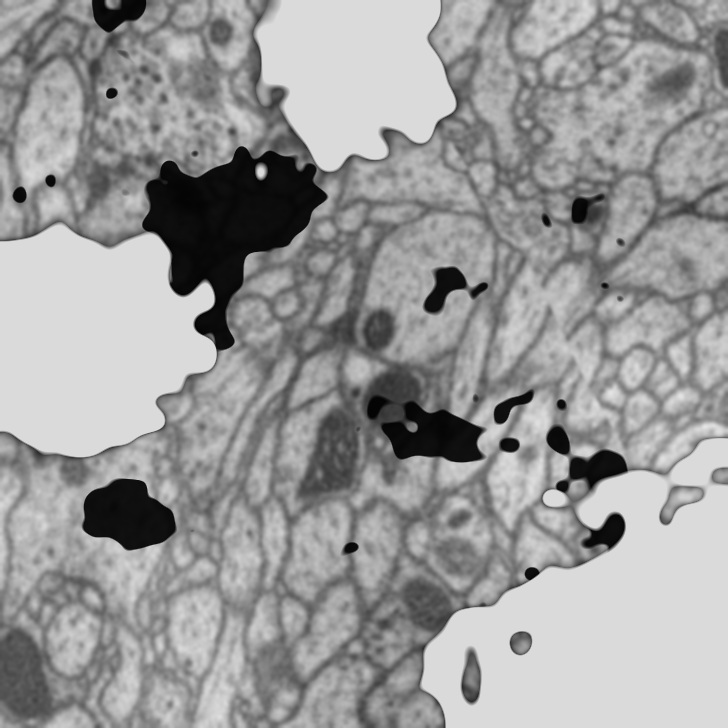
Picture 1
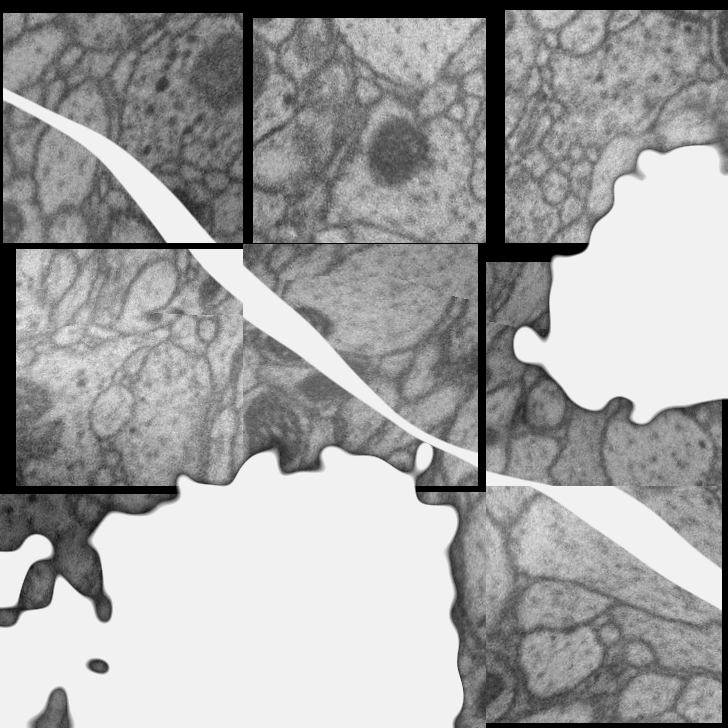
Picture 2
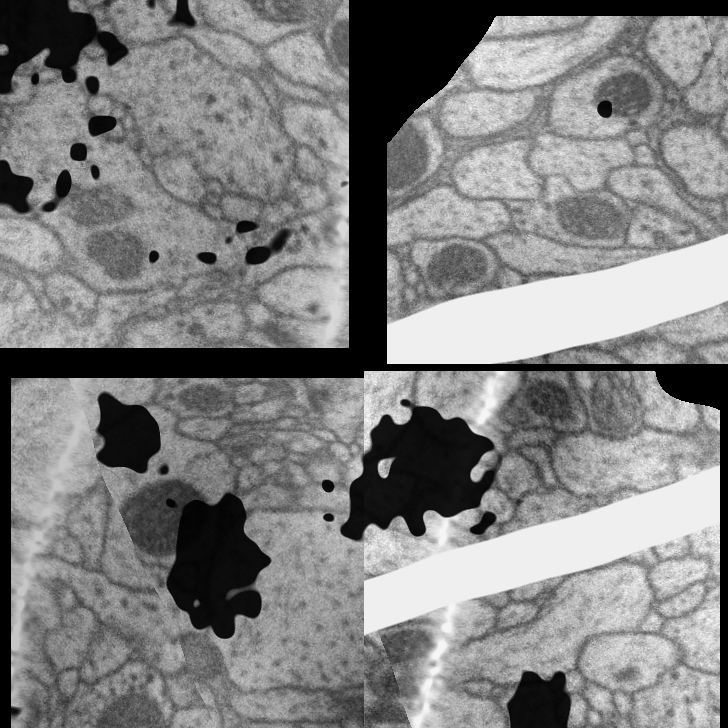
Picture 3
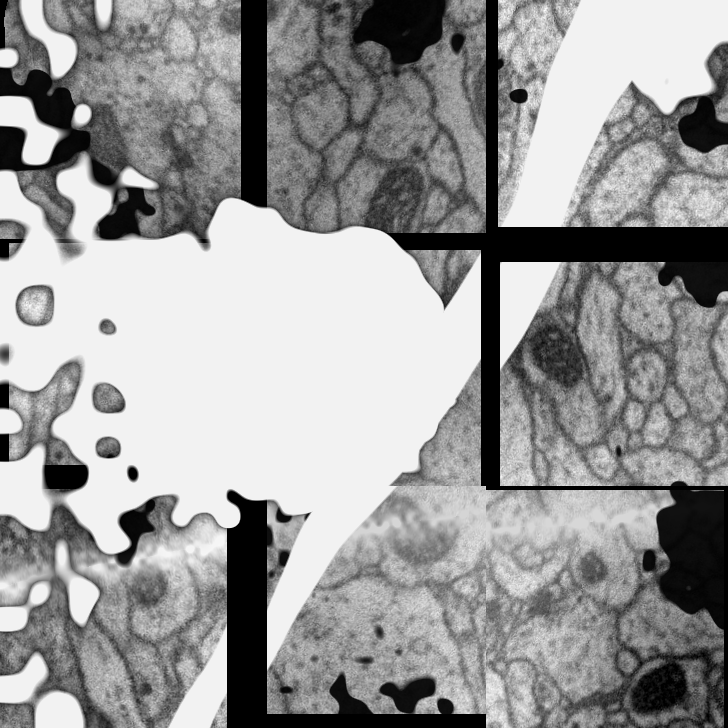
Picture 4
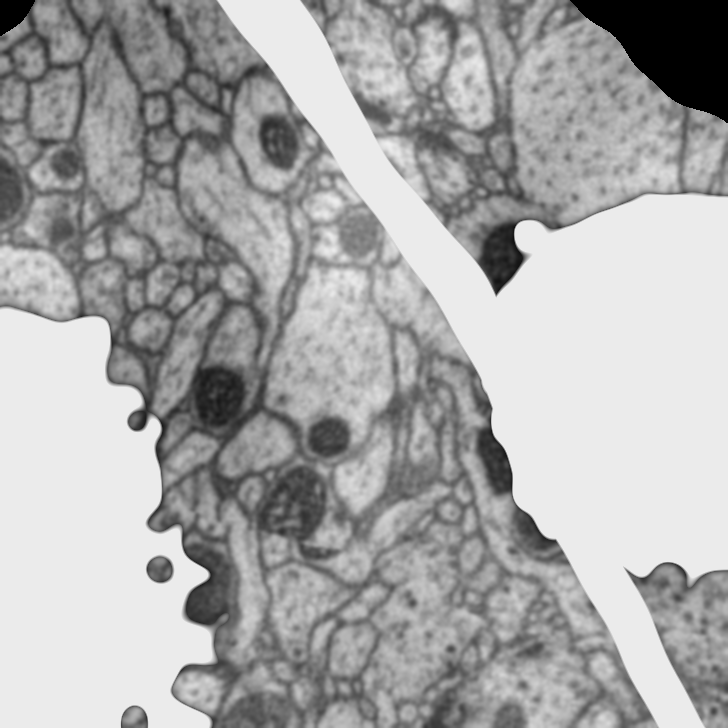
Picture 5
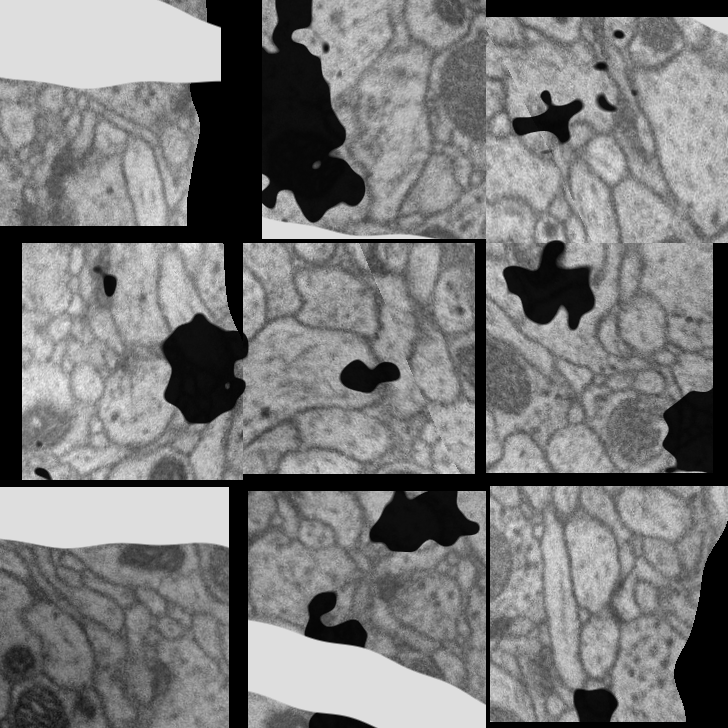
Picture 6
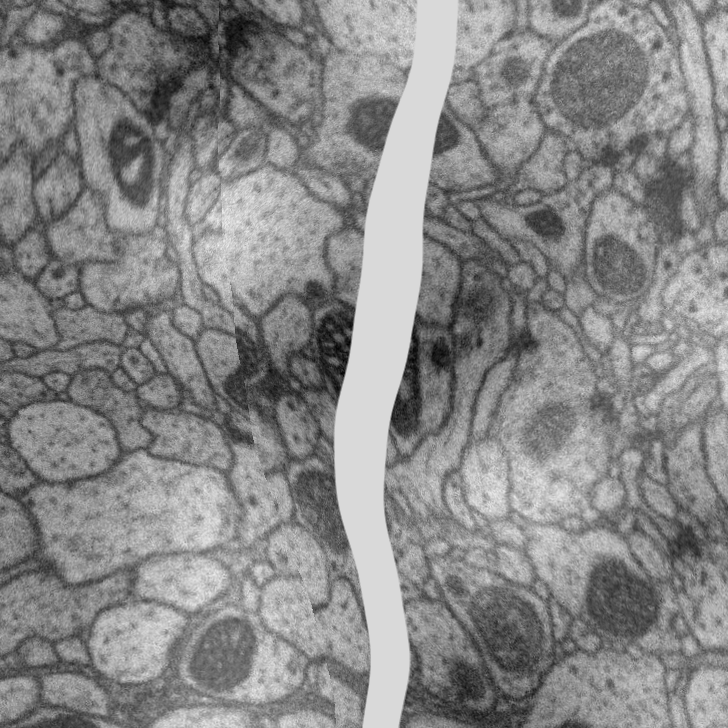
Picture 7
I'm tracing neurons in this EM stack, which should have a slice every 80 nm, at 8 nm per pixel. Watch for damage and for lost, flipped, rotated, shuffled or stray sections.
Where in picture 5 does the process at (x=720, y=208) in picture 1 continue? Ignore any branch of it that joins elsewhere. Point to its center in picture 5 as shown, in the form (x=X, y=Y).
(x=206, y=90)

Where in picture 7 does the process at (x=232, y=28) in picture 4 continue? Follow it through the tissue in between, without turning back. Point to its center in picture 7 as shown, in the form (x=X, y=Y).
(x=601, y=580)

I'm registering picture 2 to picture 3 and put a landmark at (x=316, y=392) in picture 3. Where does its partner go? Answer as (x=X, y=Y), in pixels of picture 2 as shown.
(x=580, y=111)

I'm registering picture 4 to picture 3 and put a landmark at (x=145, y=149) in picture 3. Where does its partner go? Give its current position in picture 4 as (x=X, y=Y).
(x=181, y=168)

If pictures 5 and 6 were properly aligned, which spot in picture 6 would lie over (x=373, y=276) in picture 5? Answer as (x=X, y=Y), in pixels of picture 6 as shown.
(x=697, y=54)

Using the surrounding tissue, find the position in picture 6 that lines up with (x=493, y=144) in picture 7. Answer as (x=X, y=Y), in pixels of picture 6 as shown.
(x=379, y=166)

